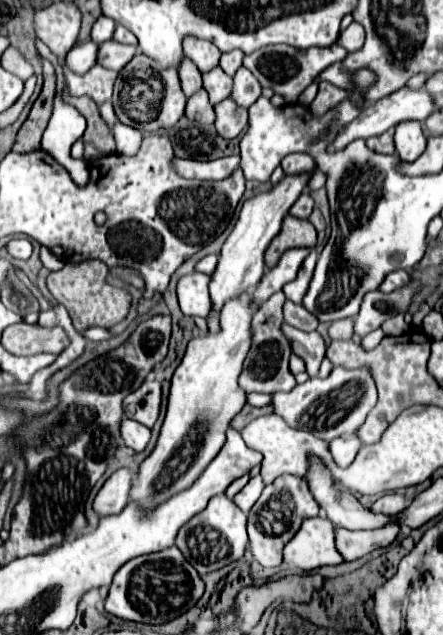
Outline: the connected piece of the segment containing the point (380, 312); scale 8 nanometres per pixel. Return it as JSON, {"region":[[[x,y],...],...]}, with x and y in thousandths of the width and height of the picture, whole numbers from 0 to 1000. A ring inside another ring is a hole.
{"region":[[[926,444],[907,457],[894,457],[880,463],[867,463],[858,457],[831,460],[813,479],[808,498],[799,501],[799,526],[826,529],[831,523],[858,517],[858,510],[871,501],[880,501],[898,491],[921,491],[930,466],[944,454],[948,450],[939,444]]]}

